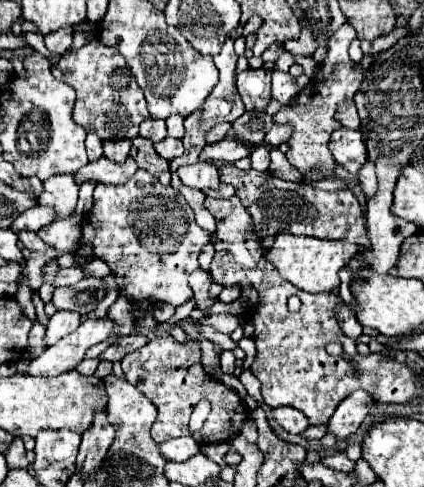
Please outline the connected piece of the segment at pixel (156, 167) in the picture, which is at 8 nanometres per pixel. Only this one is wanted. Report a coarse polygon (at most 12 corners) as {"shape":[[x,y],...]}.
{"shape":[[132,138],[132,160],[164,186],[170,184],[168,160],[162,160],[152,140]]}

